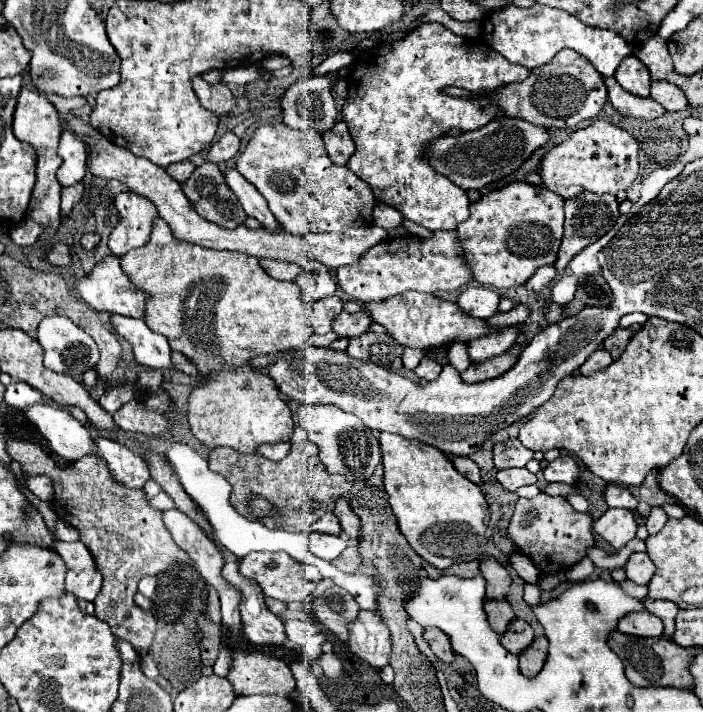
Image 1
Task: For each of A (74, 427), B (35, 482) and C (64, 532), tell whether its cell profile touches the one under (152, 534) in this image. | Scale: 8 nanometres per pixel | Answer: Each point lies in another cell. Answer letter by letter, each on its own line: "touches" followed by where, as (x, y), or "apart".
A: touches (83, 457)
B: touches (43, 475)
C: touches (70, 526)

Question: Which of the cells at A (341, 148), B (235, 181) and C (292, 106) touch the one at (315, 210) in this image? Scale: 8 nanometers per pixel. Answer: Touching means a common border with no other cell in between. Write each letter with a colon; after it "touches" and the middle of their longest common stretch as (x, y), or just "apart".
A: touches (328, 154)
B: touches (260, 195)
C: touches (301, 129)

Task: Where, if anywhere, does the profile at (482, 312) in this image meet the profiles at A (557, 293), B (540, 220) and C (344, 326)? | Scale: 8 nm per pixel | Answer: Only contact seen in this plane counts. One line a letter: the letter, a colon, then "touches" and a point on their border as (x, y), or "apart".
A: apart
B: touches (488, 286)
C: apart

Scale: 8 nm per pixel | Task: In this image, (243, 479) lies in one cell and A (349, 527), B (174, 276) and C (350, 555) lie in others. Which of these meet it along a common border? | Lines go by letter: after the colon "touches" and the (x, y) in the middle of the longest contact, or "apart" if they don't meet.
A: touches (336, 502)
B: touches (232, 449)
C: apart

